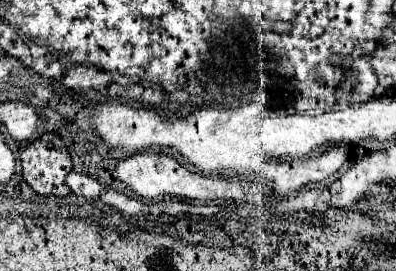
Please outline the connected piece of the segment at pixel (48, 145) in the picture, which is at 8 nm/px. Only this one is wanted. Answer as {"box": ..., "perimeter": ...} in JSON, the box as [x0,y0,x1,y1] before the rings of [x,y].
{"box":[22,134,72,196],"perimeter":[[[42,134],[22,150],[22,176],[40,196],[68,196],[66,174],[72,170],[70,154],[56,134]]]}

